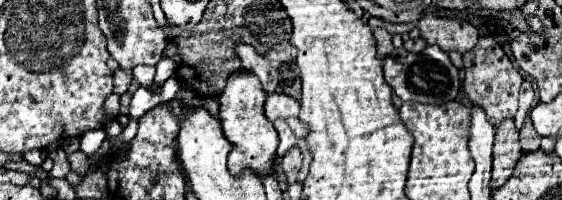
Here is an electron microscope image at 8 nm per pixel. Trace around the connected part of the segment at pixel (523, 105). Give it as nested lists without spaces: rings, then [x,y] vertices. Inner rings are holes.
[[[525,81],[523,85],[521,85],[521,95],[519,95],[519,111],[517,111],[517,115],[515,115],[515,125],[517,127],[521,127],[523,125],[523,119],[525,119],[525,115],[529,113],[529,109],[531,109],[531,105],[533,105],[533,87],[531,87],[531,83],[529,81]]]

